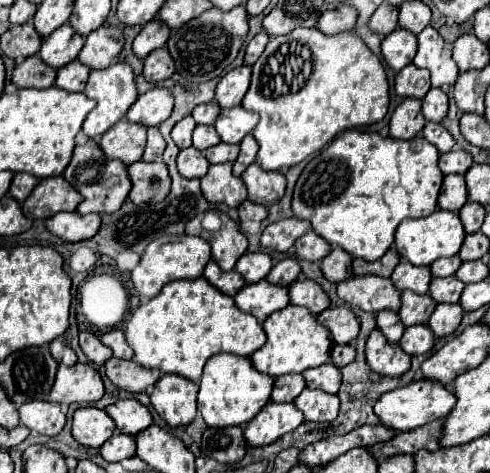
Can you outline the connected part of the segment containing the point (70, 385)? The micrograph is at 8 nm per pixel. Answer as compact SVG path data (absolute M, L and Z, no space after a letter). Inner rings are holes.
M76 363L72 367L60 365L48 401L70 403L96 403L104 395L104 383L100 373L88 363Z

